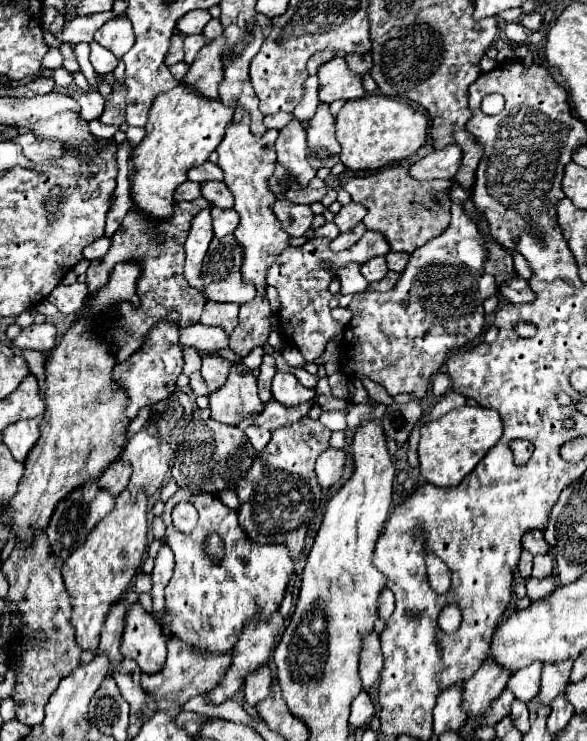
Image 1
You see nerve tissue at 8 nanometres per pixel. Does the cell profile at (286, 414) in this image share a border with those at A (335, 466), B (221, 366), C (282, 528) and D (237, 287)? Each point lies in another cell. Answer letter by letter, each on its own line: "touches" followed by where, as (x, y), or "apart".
A: apart
B: apart
C: touches (289, 424)
D: apart

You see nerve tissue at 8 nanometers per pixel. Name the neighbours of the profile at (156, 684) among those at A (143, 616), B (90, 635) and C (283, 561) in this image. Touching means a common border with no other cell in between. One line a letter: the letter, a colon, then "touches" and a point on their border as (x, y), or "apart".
A: touches (163, 663)
B: apart
C: touches (199, 647)

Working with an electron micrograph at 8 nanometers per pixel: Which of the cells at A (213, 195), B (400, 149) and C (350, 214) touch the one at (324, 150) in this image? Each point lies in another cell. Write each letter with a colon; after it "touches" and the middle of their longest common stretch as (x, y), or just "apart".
A: apart
B: touches (337, 139)
C: apart

